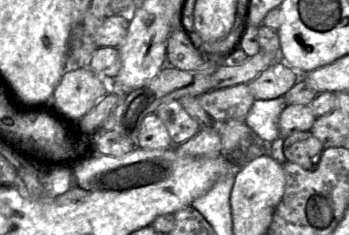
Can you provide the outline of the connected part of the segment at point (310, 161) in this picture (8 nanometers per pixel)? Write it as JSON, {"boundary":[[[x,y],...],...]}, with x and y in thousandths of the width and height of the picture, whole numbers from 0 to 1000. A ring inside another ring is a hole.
{"boundary":[[[888,557],[848,562],[814,596],[814,655],[825,689],[903,728],[917,689],[926,613]]]}

